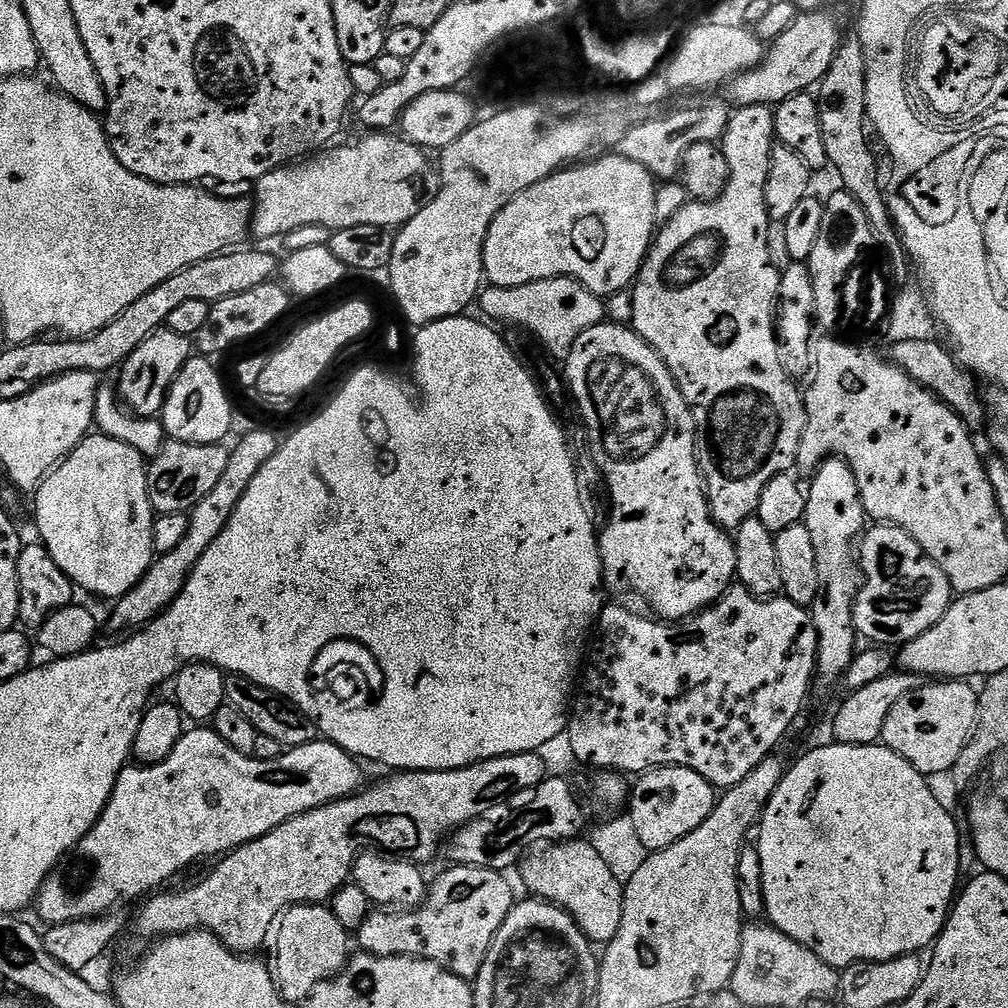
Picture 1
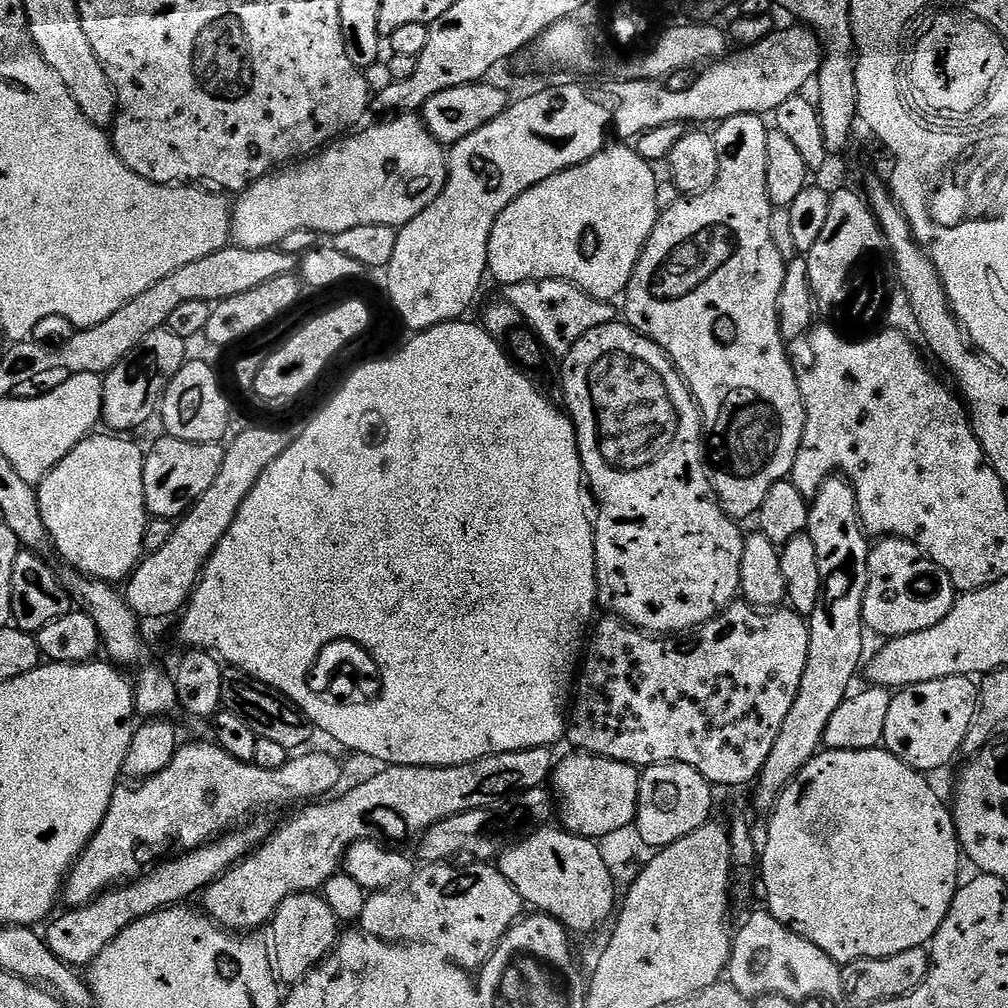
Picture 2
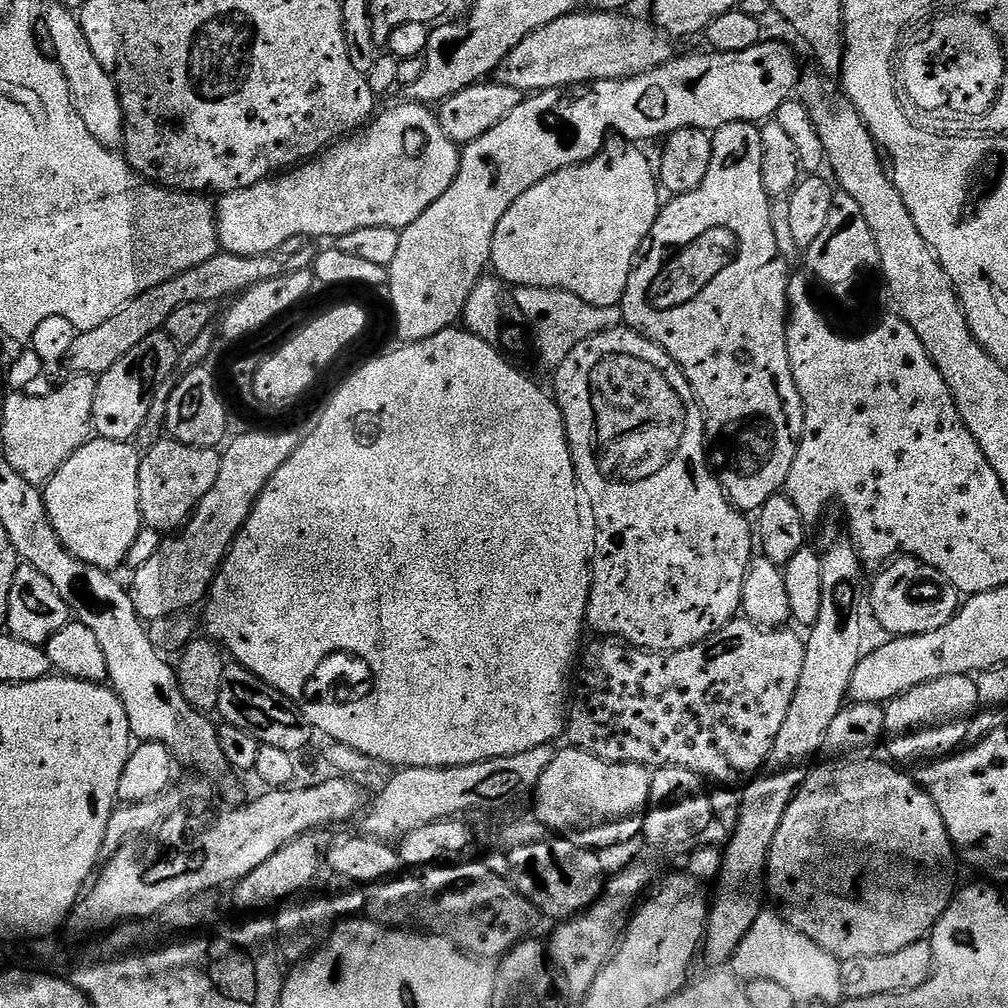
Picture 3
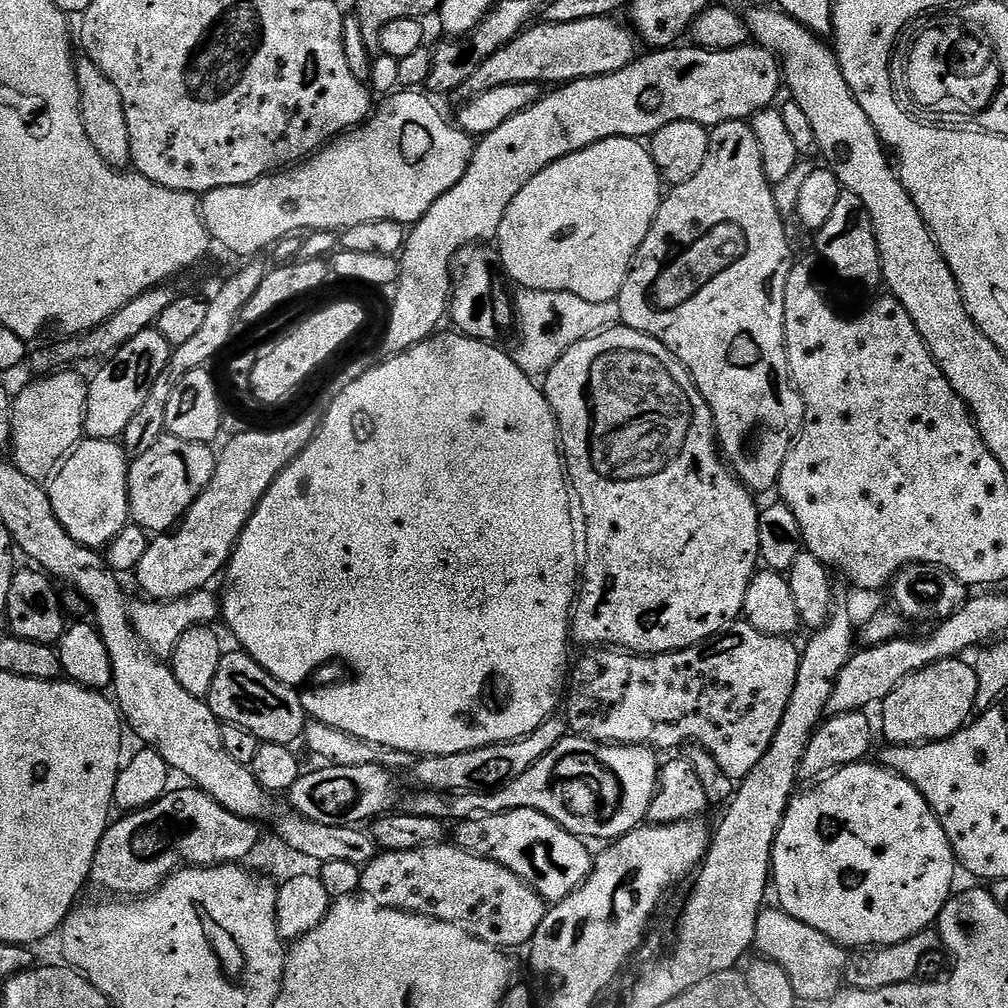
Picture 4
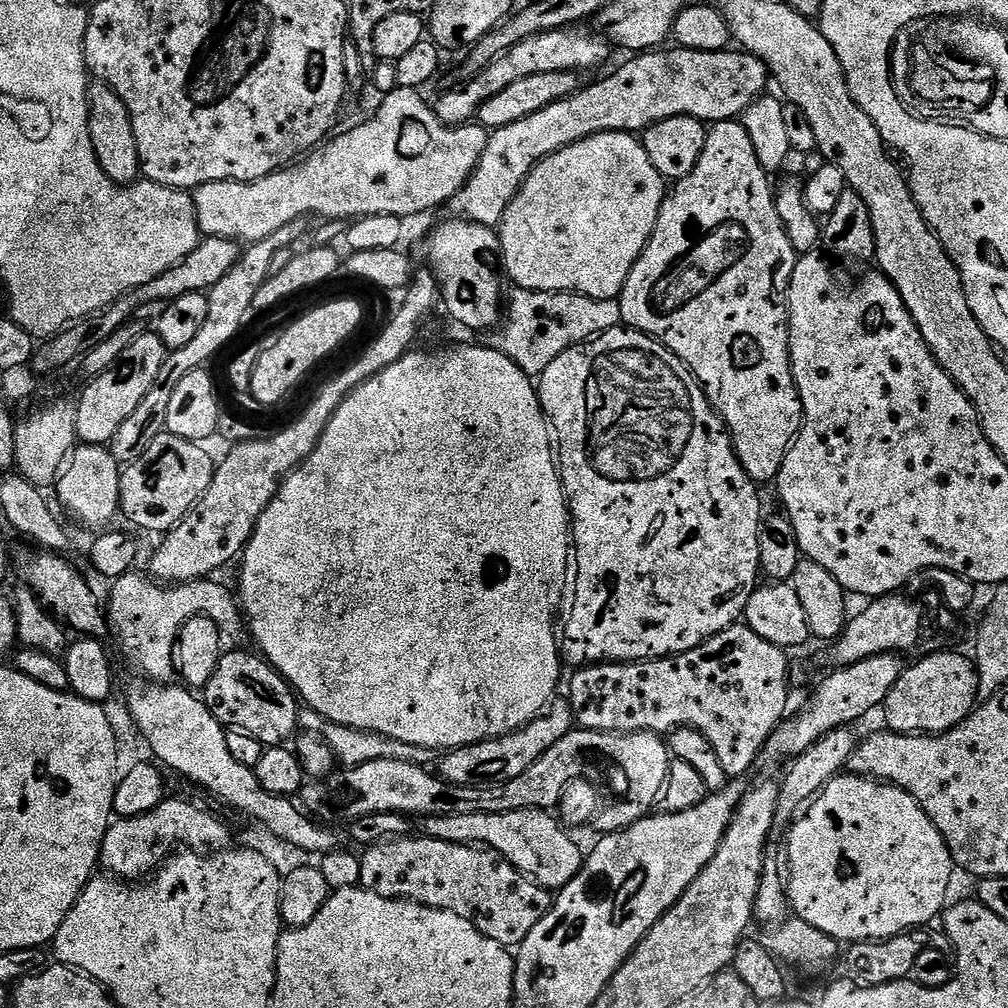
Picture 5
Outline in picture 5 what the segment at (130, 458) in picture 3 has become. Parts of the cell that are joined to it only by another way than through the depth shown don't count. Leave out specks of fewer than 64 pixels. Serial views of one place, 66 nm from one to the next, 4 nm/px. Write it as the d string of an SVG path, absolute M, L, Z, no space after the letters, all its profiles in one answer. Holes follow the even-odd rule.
M85 444L77 447L64 465L54 491L60 504L80 524L88 528L104 530L120 512L120 474L122 468L117 464L107 447Z

